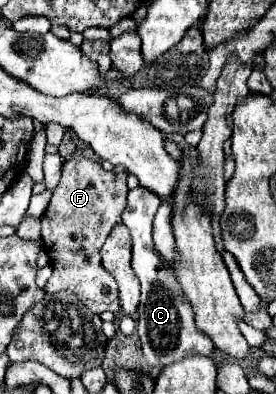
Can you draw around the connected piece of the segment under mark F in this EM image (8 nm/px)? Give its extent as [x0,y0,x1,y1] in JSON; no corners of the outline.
[42,156,128,314]

